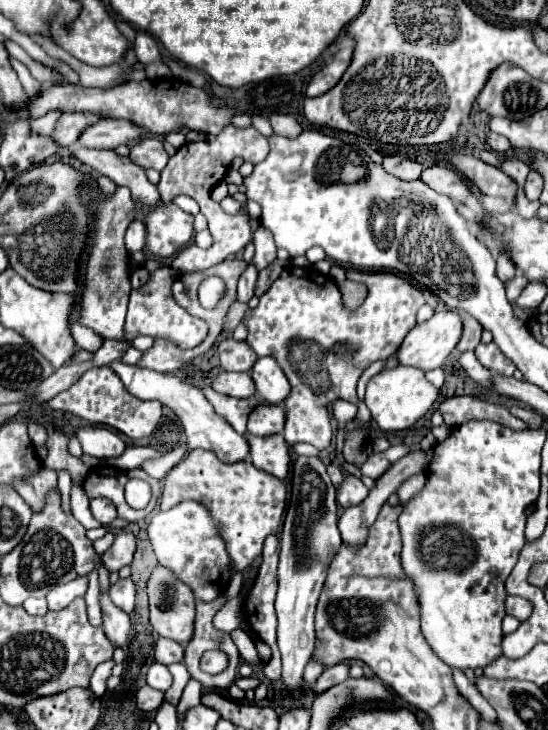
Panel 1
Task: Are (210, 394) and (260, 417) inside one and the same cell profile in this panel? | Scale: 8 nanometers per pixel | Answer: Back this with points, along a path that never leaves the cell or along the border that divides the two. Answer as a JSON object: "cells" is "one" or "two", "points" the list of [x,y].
{"cells":"two","points":[[246,431],[246,425],[248,422],[249,414],[253,411],[253,408],[257,406],[257,404],[260,404],[260,401]]}

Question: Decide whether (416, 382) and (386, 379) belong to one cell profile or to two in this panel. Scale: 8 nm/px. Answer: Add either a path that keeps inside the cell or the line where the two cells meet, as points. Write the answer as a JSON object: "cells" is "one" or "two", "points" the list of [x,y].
{"cells":"one","points":[[394,384]]}

